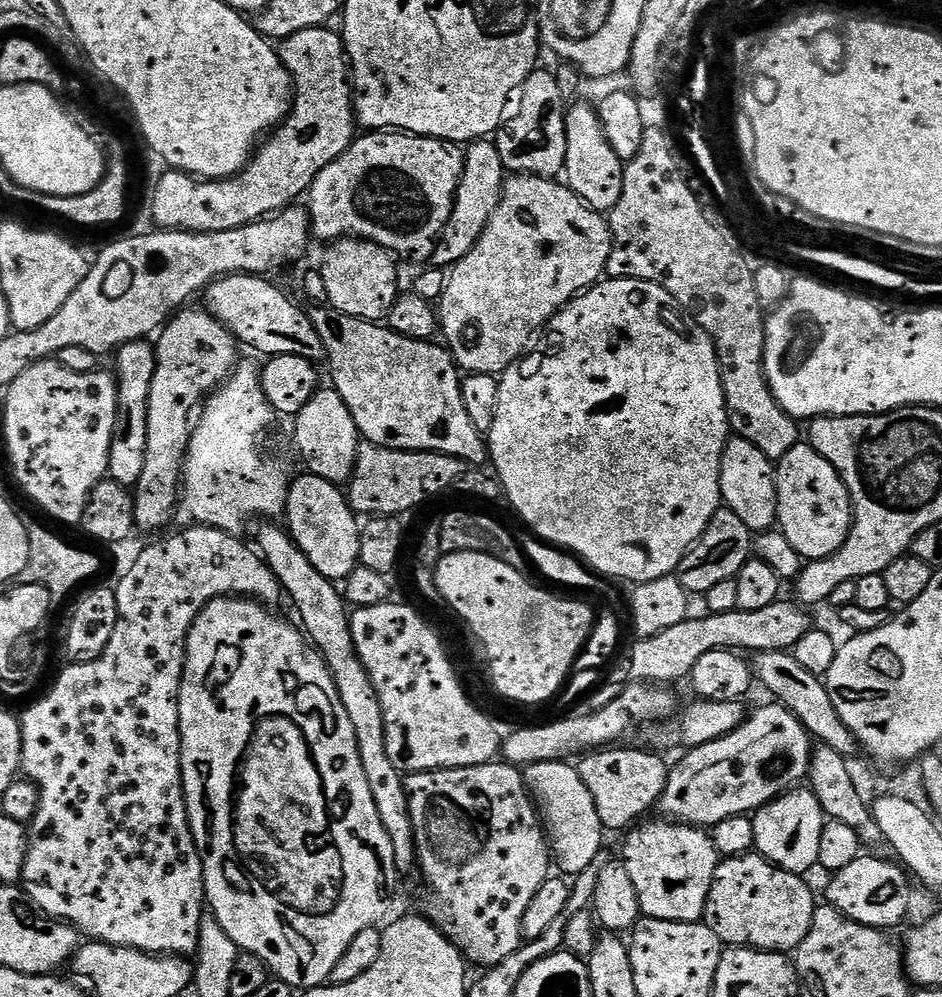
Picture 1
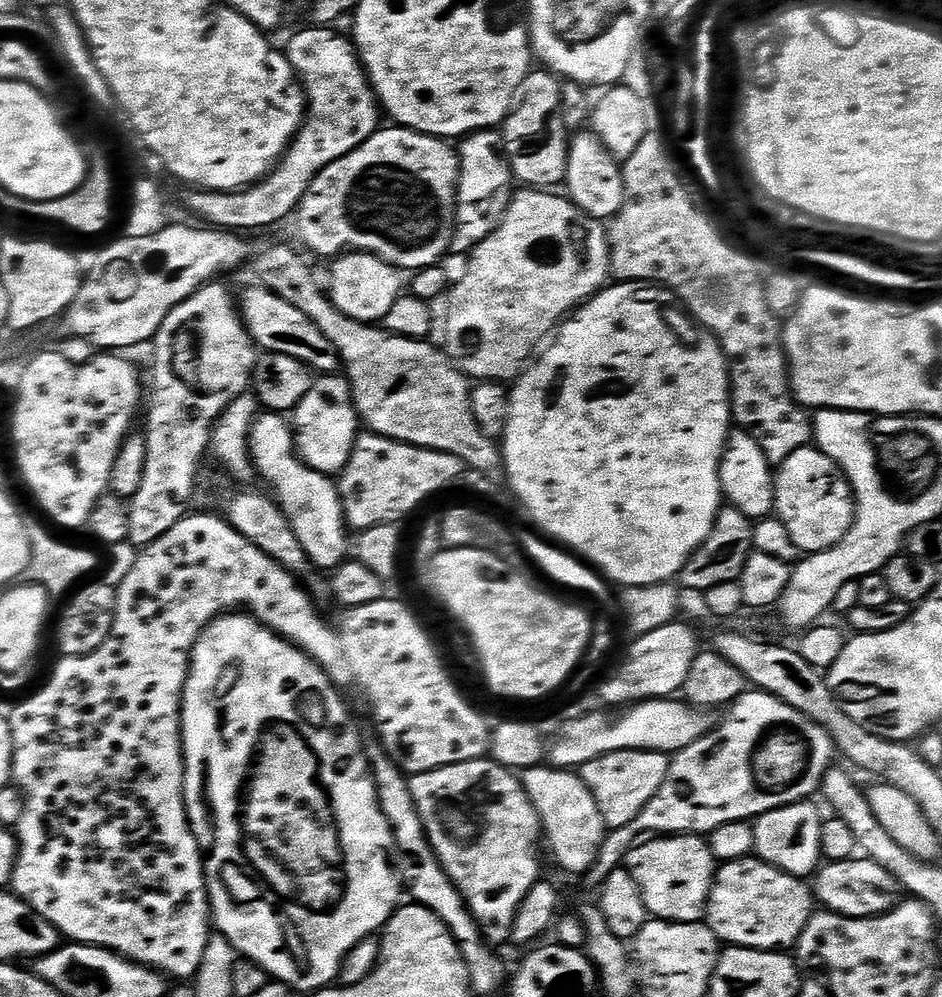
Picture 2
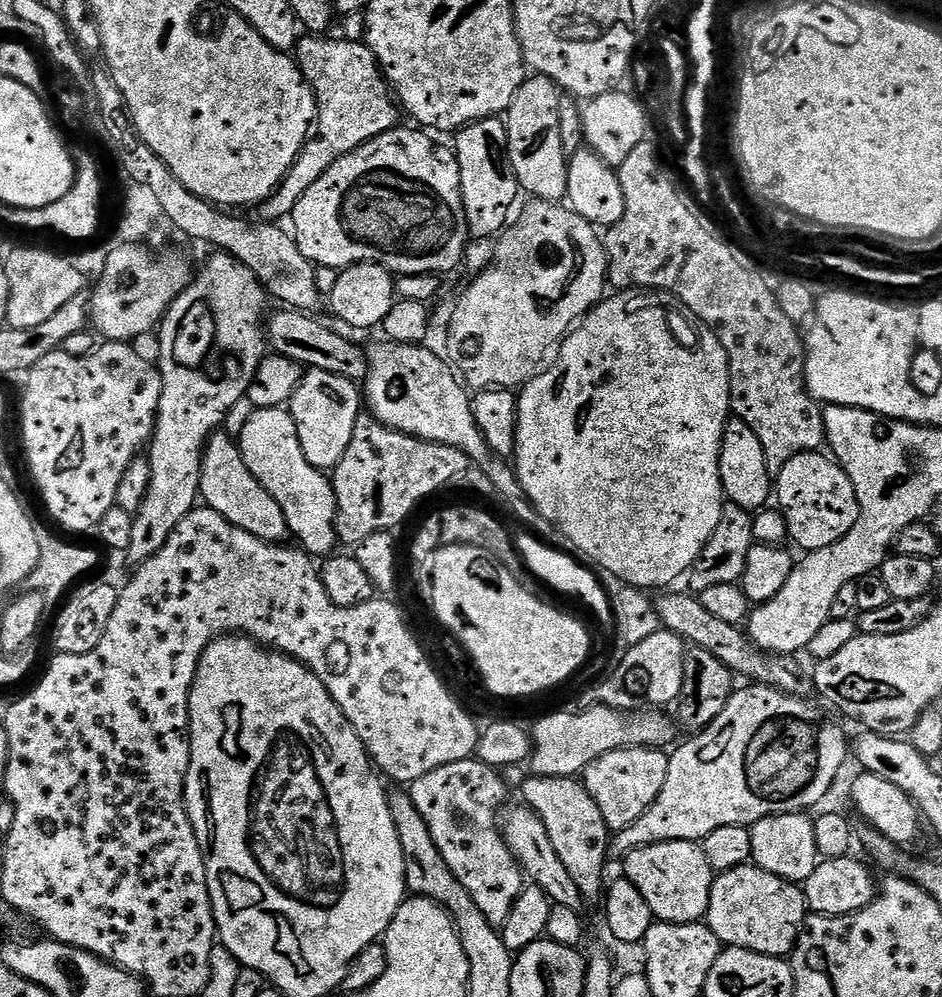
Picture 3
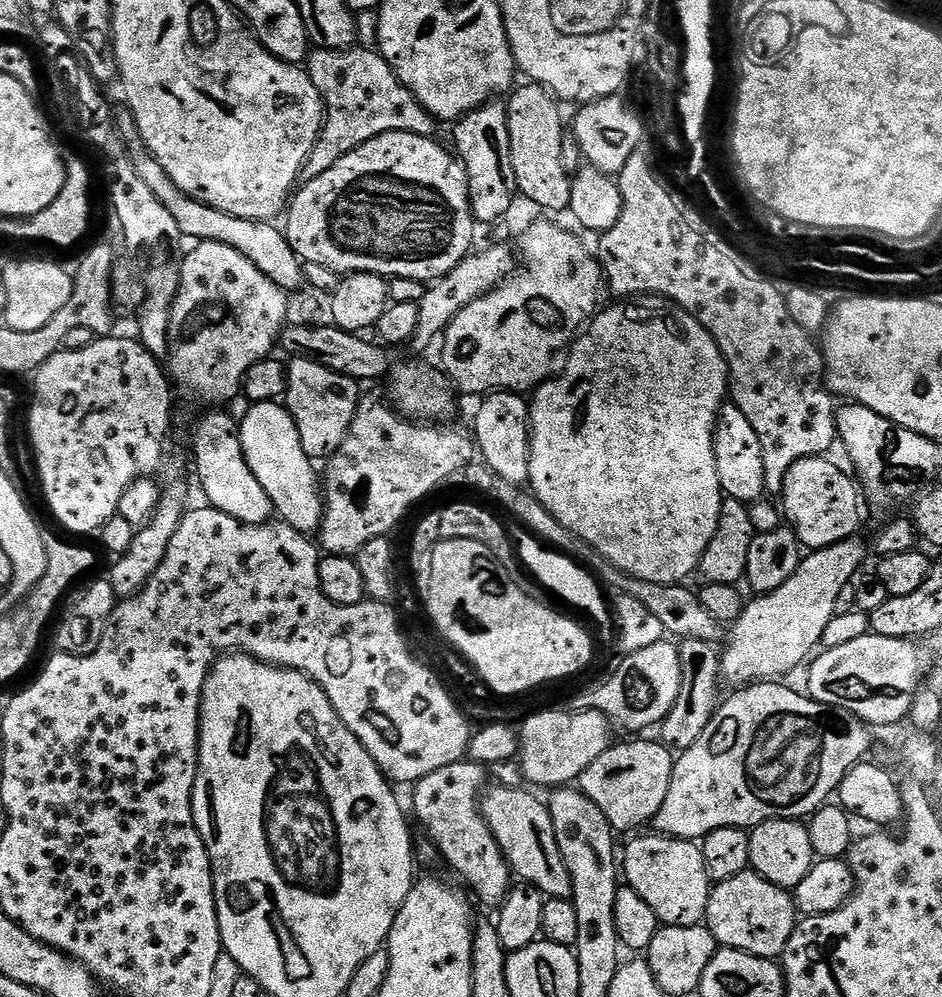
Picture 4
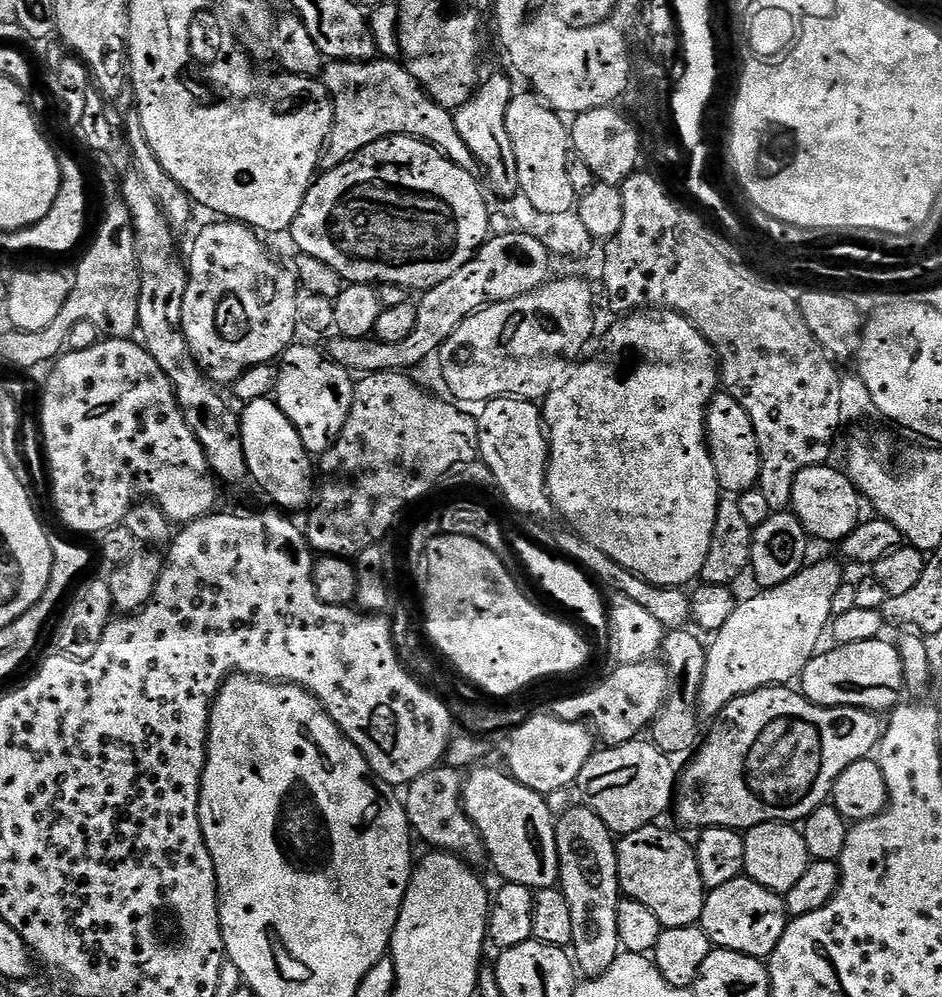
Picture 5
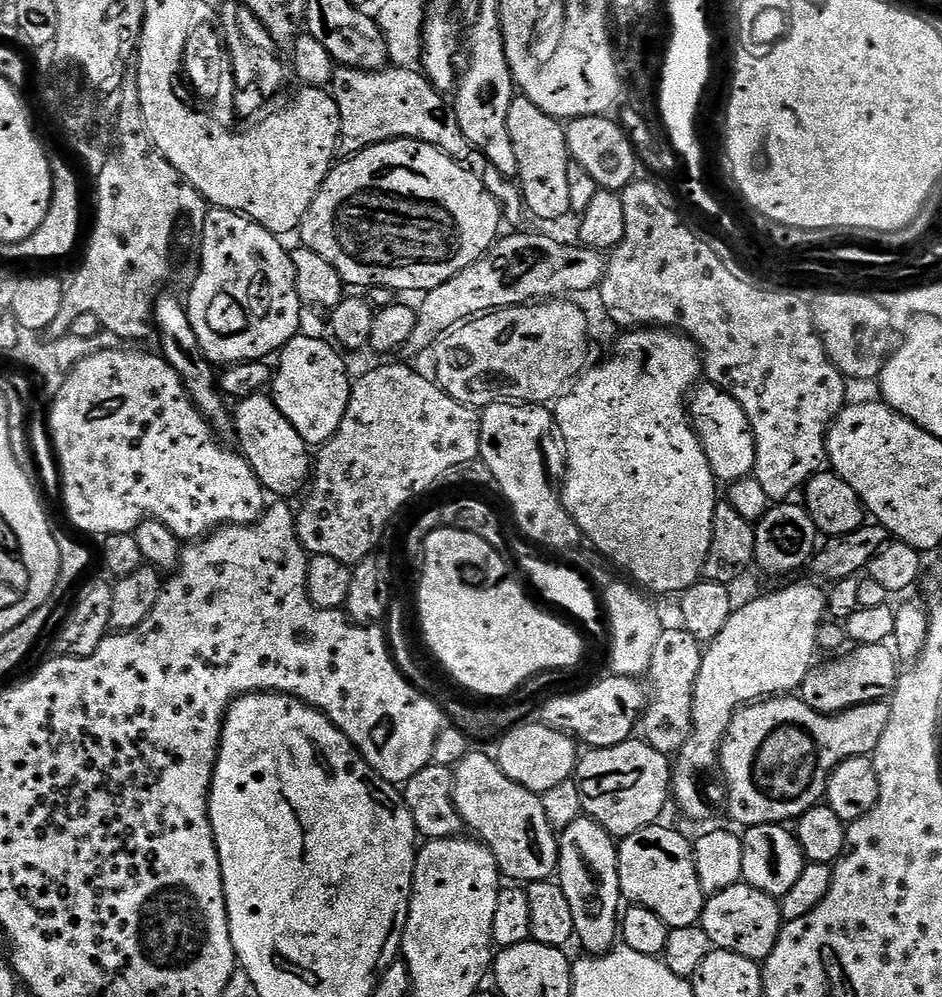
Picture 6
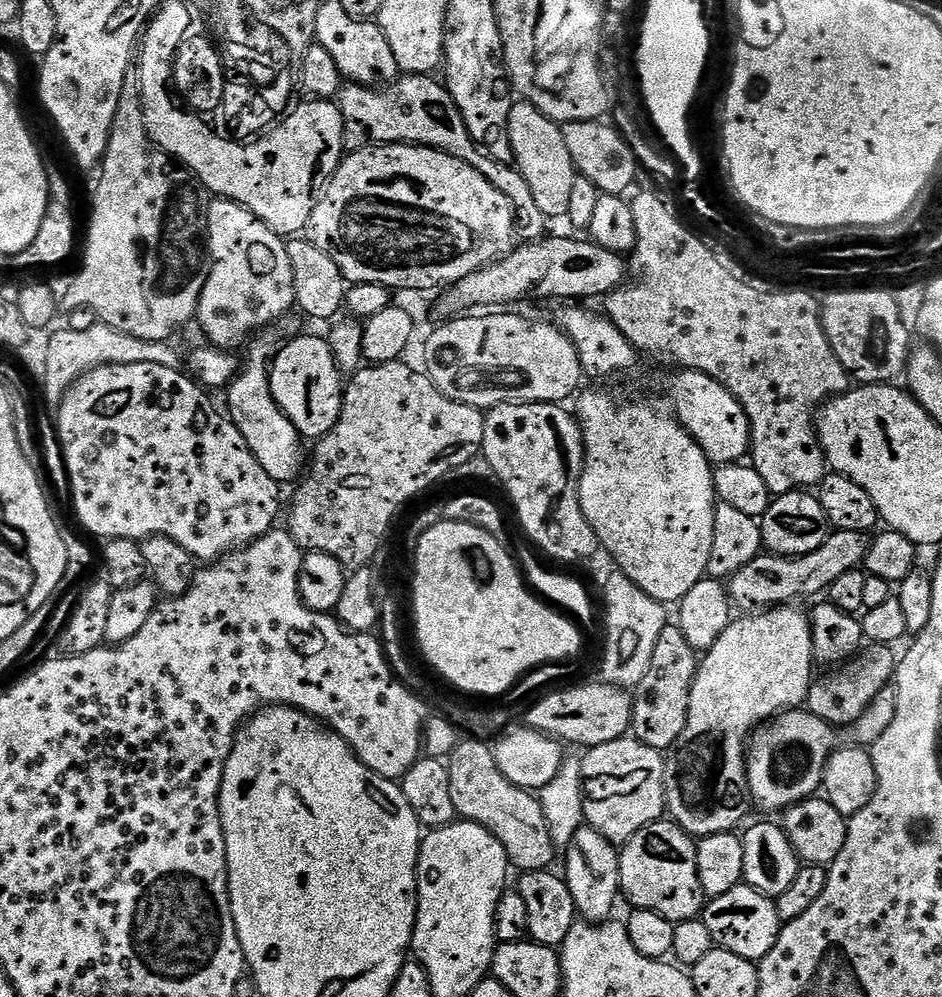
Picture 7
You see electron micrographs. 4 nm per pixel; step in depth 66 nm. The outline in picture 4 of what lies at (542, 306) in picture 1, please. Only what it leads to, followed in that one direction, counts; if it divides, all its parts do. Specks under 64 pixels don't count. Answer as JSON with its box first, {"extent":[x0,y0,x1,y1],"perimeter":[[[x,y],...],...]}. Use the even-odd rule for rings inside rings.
{"extent":[442,224,602,394],"perimeter":[[[532,224],[524,232],[524,237],[520,240],[520,248],[524,251],[524,260],[522,256],[522,264],[525,264],[524,272],[517,271],[515,275],[497,286],[493,292],[487,292],[482,298],[470,302],[470,306],[466,306],[466,310],[462,310],[453,318],[442,337],[442,345],[444,344],[443,371],[446,373],[447,379],[457,389],[460,387],[464,392],[480,392],[479,394],[503,391],[520,394],[531,393],[553,375],[554,369],[552,369],[552,363],[556,360],[556,352],[562,351],[561,353],[563,353],[575,341],[581,329],[591,321],[598,311],[596,299],[600,296],[600,288],[602,292],[602,269],[600,261],[594,255],[593,249],[591,252],[574,233],[567,232],[566,229],[559,228],[556,224]]]}

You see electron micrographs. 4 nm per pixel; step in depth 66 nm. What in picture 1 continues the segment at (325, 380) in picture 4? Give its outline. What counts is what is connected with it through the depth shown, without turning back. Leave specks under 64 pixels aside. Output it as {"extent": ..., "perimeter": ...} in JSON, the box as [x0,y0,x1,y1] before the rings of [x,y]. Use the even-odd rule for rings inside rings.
{"extent":[292,386,362,486],"perimeter":[[[331,386],[321,387],[319,392],[302,406],[302,410],[294,417],[296,429],[292,436],[296,439],[296,448],[300,451],[300,460],[313,476],[337,486],[347,485],[352,479],[352,471],[356,465],[356,455],[362,443],[360,431],[354,426],[354,418],[350,418],[350,410],[346,410],[346,402]]]}

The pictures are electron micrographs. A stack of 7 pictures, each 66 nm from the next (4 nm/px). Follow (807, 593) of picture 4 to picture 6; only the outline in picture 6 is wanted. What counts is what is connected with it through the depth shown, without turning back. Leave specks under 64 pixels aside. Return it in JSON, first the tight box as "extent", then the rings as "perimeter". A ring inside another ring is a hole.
{"extent":[670,584,828,820],"perimeter":[[[788,584],[741,608],[739,605],[730,622],[722,626],[722,634],[705,647],[694,690],[690,738],[686,738],[686,746],[676,753],[672,764],[670,796],[690,819],[704,820],[708,816],[708,800],[700,789],[700,779],[719,765],[720,747],[732,715],[745,704],[795,693],[814,666],[816,639],[828,610],[825,589],[816,584]]]}

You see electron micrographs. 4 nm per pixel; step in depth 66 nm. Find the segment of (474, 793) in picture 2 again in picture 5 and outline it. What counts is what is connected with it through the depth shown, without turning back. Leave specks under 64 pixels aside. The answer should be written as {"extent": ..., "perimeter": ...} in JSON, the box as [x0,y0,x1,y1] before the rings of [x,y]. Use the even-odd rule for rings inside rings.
{"extent":[403,766,485,862],"perimeter":[[[437,766],[422,774],[407,785],[408,797],[403,797],[404,809],[408,811],[408,822],[417,837],[432,844],[433,849],[452,852],[461,860],[476,862],[485,855],[484,842],[480,838],[472,819],[464,812],[462,803],[462,772],[458,768]]]}

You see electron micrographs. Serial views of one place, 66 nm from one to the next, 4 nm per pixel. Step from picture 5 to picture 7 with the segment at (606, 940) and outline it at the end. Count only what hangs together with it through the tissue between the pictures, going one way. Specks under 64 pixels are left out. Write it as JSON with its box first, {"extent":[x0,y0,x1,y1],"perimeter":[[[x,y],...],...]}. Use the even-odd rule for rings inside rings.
{"extent":[562,827,621,924],"perimeter":[[[583,827],[574,834],[568,847],[563,849],[564,869],[562,875],[568,889],[570,898],[574,898],[574,906],[581,921],[590,924],[603,924],[609,919],[612,907],[616,904],[616,896],[621,895],[620,890],[620,853],[617,845],[602,838],[598,830]]]}

